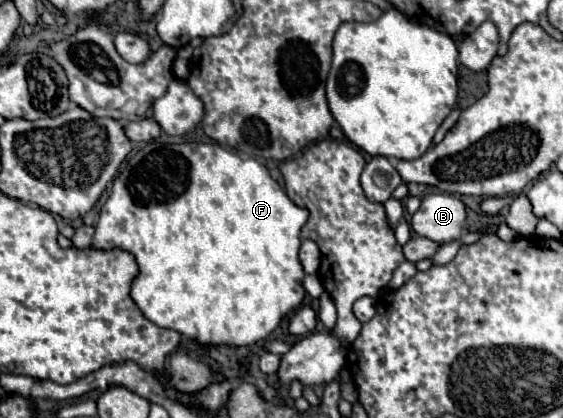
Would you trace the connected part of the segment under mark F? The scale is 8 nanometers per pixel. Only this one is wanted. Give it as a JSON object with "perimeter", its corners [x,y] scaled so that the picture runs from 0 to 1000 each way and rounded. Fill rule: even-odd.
{"perimeter":[[[268,335],[258,349],[250,349],[243,364],[236,364],[236,373],[226,378],[218,407],[208,416],[197,469],[179,498],[179,522],[169,541],[169,565],[165,565],[162,593],[169,593],[169,598],[211,593],[211,598],[226,598],[229,608],[236,608],[243,636],[247,636],[247,656],[240,660],[240,670],[233,679],[233,713],[240,718],[240,727],[247,732],[254,756],[261,766],[268,766],[272,775],[279,775],[286,785],[314,789],[318,799],[325,799],[339,813],[350,813],[353,823],[442,828],[442,823],[453,823],[456,813],[467,813],[471,804],[478,804],[499,770],[503,751],[524,742],[542,708],[542,689],[535,679],[542,651],[531,627],[531,589],[535,589],[531,555],[535,555],[535,541],[545,531],[545,517],[549,517],[549,507],[542,498],[524,493],[513,478],[513,469],[499,455],[499,445],[478,421],[478,407],[467,392],[460,392],[453,378],[428,378],[425,368],[400,359],[389,344],[364,344],[364,340],[286,344],[286,340]]]}

